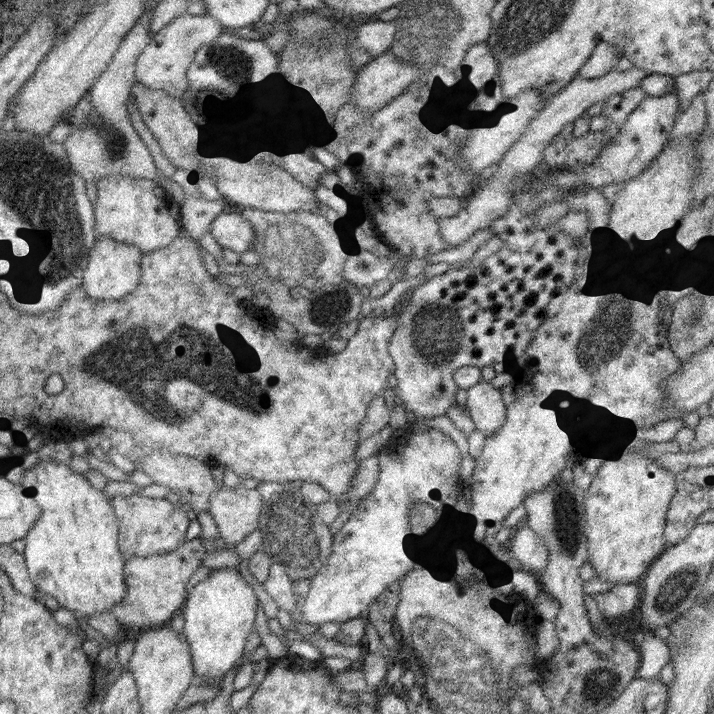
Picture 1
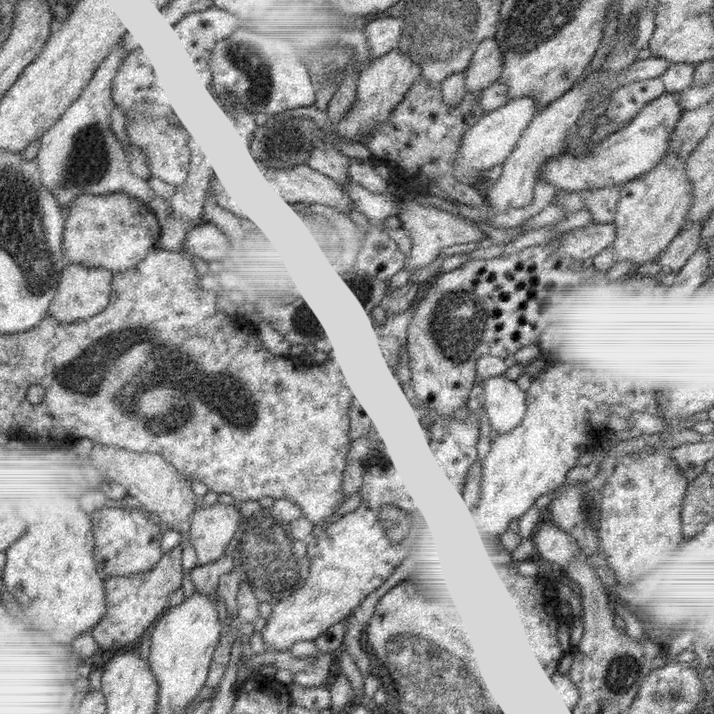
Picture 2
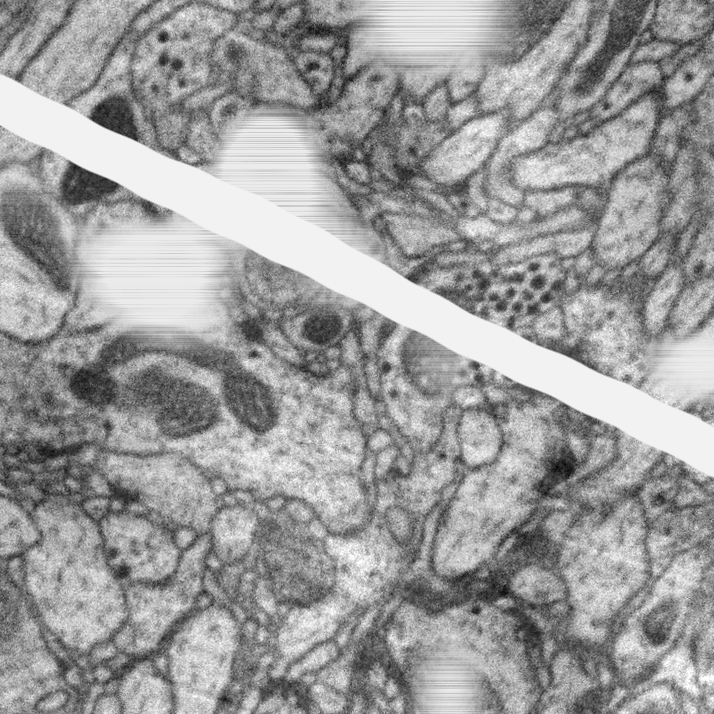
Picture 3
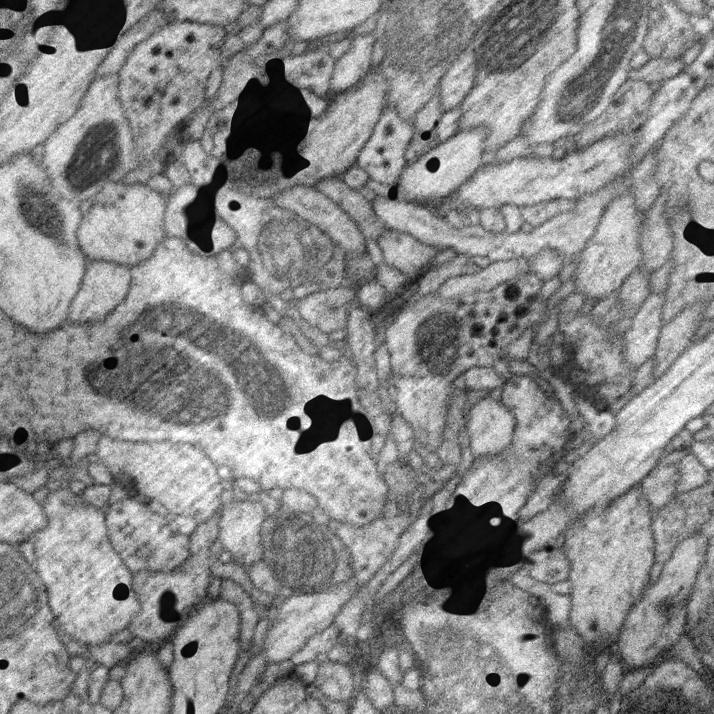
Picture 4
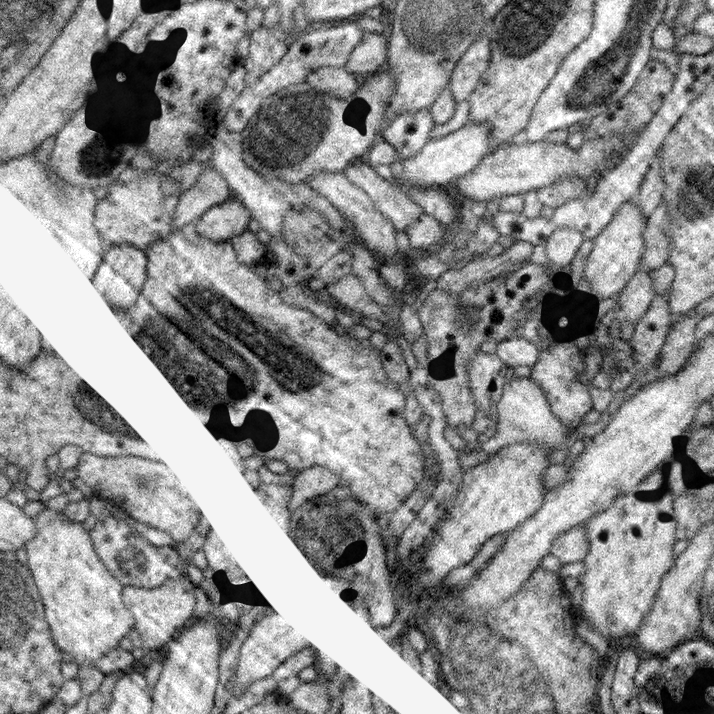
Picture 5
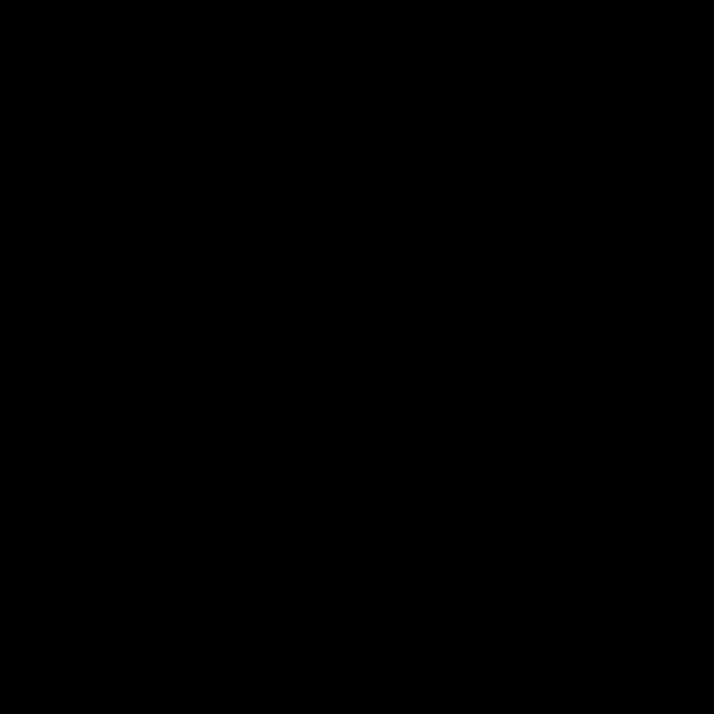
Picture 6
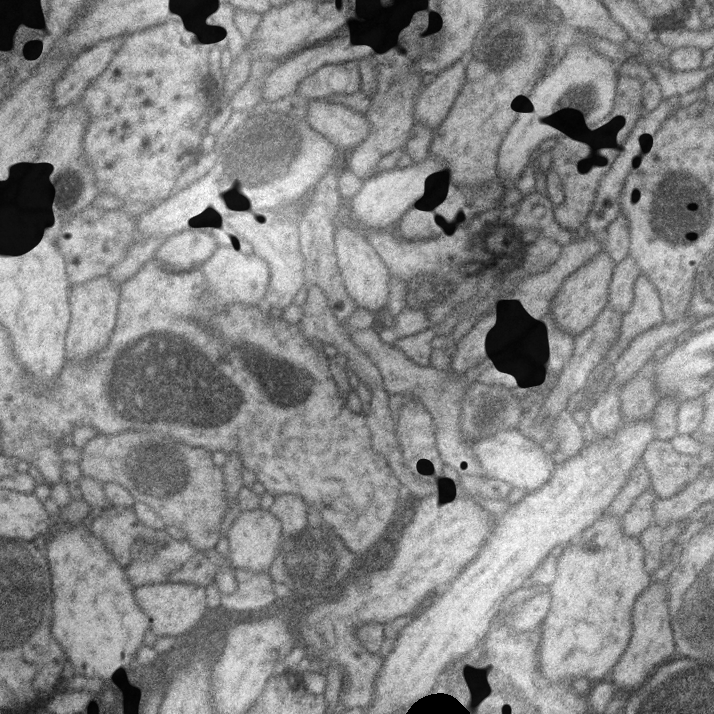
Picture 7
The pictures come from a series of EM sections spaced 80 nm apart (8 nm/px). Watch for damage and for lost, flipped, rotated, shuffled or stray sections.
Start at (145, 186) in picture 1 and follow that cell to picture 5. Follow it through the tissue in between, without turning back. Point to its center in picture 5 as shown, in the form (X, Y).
(138, 210)

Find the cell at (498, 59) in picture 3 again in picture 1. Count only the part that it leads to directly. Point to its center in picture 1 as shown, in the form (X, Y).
(544, 25)

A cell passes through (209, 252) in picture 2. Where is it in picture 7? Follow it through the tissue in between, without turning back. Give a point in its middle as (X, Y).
(183, 252)

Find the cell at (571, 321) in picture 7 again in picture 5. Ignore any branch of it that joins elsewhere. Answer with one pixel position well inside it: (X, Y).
(615, 255)

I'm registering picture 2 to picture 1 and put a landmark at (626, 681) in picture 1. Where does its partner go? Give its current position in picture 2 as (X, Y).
(649, 668)

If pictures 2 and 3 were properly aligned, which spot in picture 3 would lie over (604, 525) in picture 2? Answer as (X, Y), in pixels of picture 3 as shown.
(573, 557)

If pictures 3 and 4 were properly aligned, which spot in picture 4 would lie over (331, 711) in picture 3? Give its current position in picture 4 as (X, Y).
(340, 691)

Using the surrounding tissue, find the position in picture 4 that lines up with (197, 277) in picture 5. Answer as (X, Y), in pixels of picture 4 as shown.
(177, 295)

